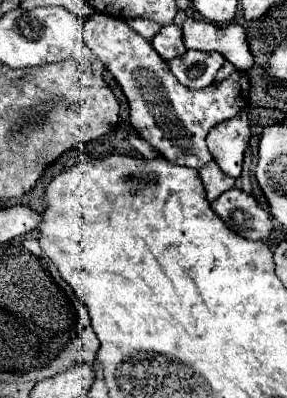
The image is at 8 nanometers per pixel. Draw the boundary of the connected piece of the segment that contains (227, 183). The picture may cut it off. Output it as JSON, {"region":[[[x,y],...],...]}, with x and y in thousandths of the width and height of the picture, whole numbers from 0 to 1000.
{"region":[[[735,405],[728,415],[714,415],[714,420],[693,430],[693,440],[700,440],[700,455],[707,455],[714,475],[721,475],[721,500],[728,500],[728,510],[749,505],[777,480],[819,470],[819,450],[798,445],[798,440],[784,440],[749,405]]]}

